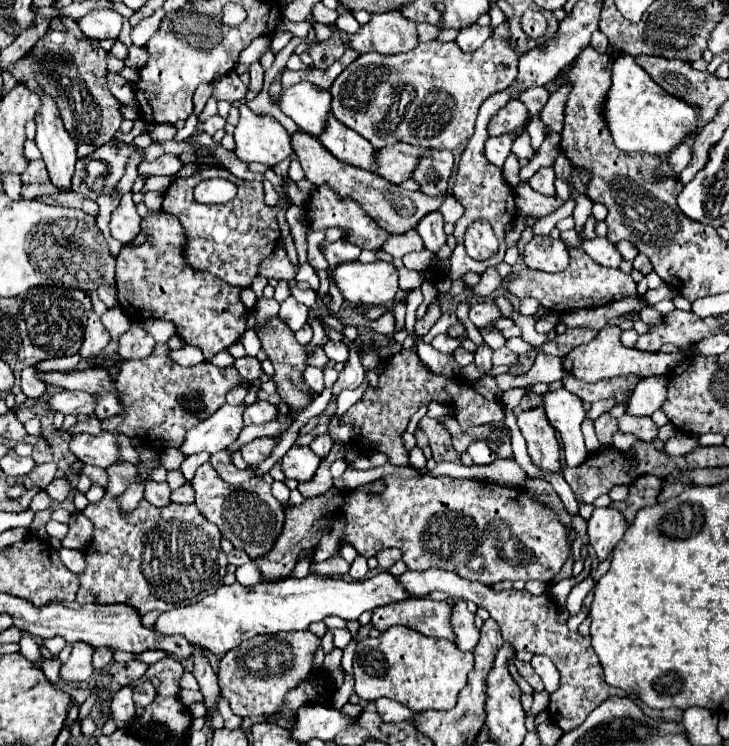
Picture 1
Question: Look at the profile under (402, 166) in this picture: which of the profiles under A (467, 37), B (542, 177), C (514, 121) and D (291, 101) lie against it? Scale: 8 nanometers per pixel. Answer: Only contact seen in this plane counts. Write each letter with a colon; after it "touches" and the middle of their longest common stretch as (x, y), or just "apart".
A: apart
B: apart
C: apart
D: apart

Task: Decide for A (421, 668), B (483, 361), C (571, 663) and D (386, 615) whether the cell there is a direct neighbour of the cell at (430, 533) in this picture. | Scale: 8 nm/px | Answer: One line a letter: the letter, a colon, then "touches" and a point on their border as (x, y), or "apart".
A: apart
B: apart
C: touches (454, 572)
D: apart

